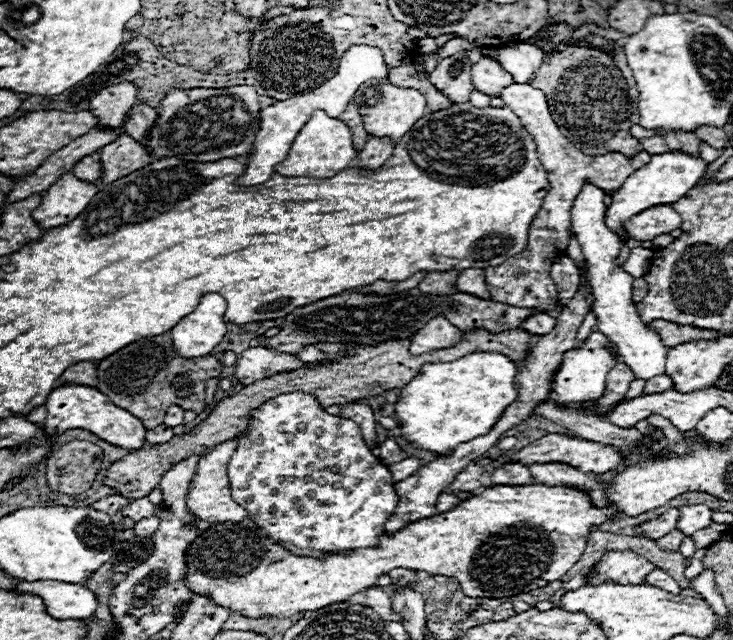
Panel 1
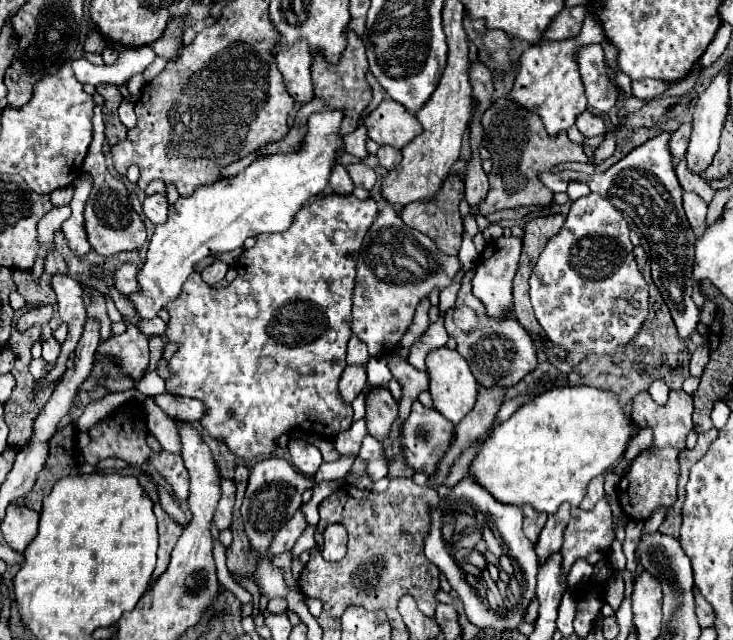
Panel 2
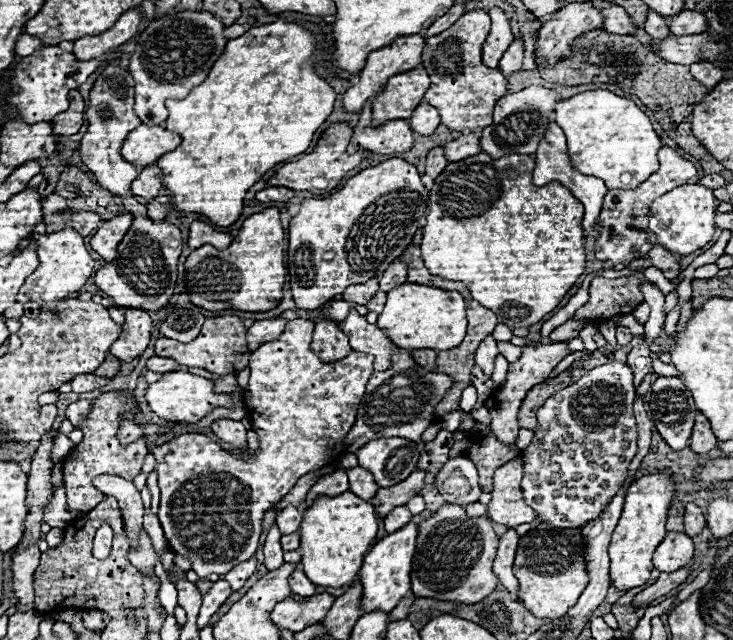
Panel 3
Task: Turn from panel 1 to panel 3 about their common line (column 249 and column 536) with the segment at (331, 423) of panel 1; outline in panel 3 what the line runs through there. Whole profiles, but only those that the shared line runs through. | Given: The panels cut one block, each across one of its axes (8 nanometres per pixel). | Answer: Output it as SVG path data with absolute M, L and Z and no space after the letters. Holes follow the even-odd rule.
M608 362L602 366L596 366L592 370L588 370L578 382L574 382L572 386L562 388L558 394L550 396L544 406L538 410L538 426L534 432L534 440L532 444L522 450L522 462L524 462L524 478L522 478L522 490L524 490L524 498L526 502L536 510L538 518L542 522L550 522L556 528L582 528L586 522L590 522L592 518L598 518L598 514L606 508L606 504L610 502L610 498L618 492L618 488L624 484L626 480L626 472L628 472L628 464L632 462L634 454L636 454L636 420L634 420L634 412L632 412L632 402L634 402L634 372L630 370L628 364L624 362Z

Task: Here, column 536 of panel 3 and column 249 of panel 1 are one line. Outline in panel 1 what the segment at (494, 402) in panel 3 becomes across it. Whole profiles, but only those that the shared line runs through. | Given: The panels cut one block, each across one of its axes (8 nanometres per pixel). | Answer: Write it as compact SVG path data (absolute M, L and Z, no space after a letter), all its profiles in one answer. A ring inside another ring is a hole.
M254 346L240 354L236 364L236 380L242 384L252 384L260 378L268 378L278 372L290 372L302 368L304 362L290 354L280 354L270 348Z

